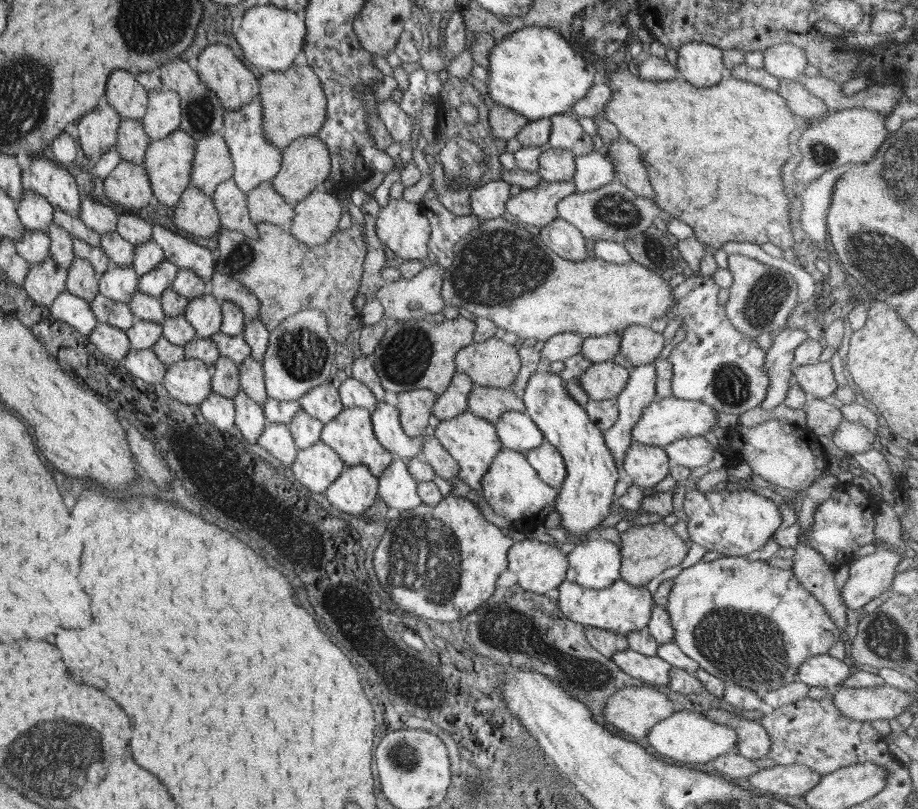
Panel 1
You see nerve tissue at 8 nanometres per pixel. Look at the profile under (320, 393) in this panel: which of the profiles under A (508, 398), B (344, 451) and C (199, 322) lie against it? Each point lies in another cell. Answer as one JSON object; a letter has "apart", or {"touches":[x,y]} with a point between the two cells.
{"A":"apart","B":{"touches":[335,416]},"C":"apart"}

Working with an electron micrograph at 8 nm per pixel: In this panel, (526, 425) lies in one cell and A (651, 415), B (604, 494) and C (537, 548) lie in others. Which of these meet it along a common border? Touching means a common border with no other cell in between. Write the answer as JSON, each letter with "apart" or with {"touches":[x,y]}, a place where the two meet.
{"A":"apart","B":{"touches":[536,424]},"C":"apart"}

